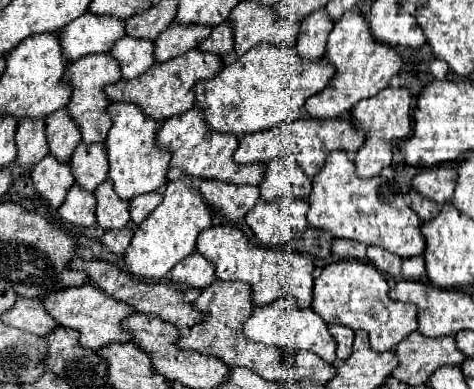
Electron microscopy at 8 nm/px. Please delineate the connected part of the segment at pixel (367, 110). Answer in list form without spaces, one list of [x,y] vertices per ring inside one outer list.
[[[386,87],[378,95],[362,99],[352,109],[352,121],[358,131],[366,133],[366,143],[356,151],[354,165],[358,177],[374,177],[382,167],[392,163],[392,141],[410,135],[410,93],[402,87]]]

